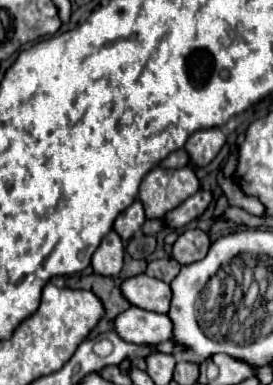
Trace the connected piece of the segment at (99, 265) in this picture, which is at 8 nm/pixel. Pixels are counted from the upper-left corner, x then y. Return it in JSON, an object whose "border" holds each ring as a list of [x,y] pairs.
{"border":[[[110,230],[92,256],[92,268],[96,274],[116,276],[122,264],[124,264],[124,244],[120,236],[114,230]]]}

